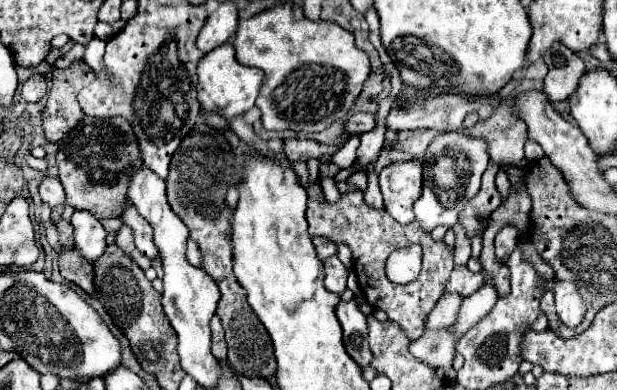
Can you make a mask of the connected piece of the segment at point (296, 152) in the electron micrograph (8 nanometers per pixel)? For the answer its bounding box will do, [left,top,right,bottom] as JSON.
[283,137,339,161]

